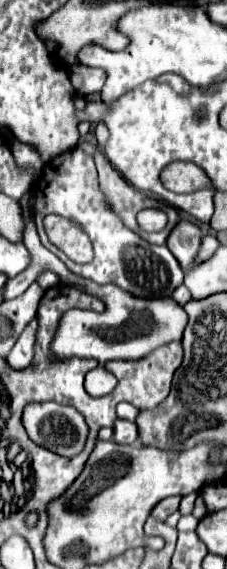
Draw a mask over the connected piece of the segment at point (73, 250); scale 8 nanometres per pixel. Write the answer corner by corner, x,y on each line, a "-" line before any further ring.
49,214
43,220
49,240
73,262
87,264
93,260
93,246
87,234
71,220
57,214

